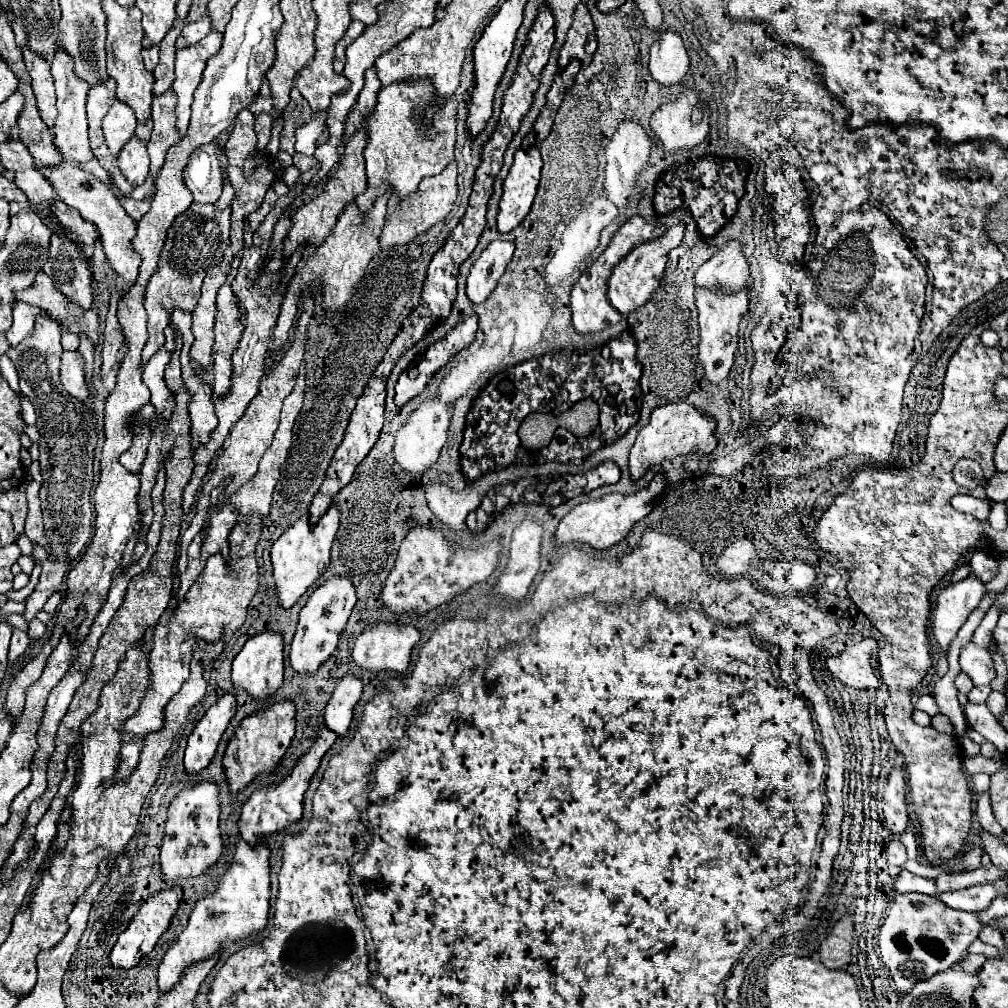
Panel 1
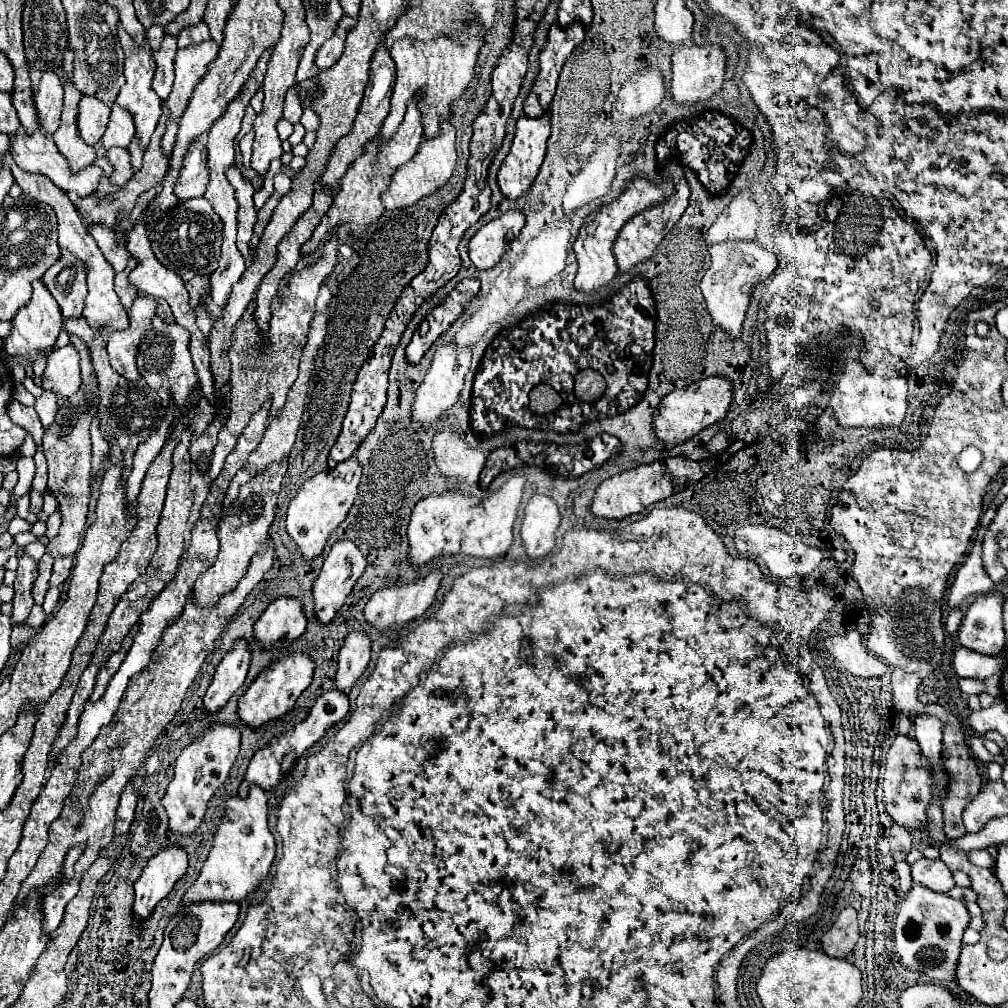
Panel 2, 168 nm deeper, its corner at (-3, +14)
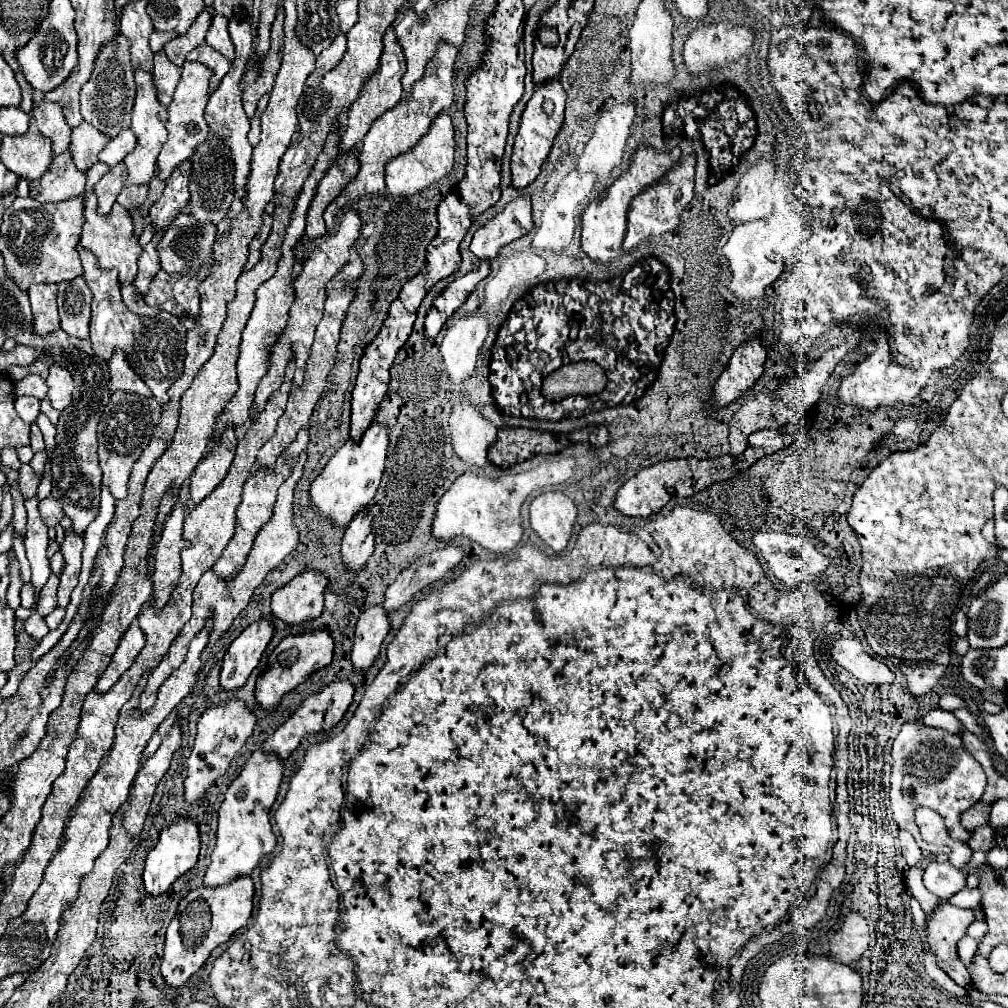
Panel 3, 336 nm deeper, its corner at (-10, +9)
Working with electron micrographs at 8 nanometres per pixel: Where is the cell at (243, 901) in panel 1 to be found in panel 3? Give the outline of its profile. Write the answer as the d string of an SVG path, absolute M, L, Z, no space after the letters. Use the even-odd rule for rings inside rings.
M257 749L247 759L241 773L231 781L219 809L217 845L211 853L211 865L207 867L203 881L207 887L217 887L241 875L249 875L253 867L259 865L261 859L275 849L277 839L271 831L269 809L277 799L281 779L283 779L283 761L275 753Z

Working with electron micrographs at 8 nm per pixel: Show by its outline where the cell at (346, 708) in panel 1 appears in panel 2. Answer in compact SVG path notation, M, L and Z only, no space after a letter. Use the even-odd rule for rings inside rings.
M364 630L350 632L340 656L338 656L338 670L336 670L336 688L344 694L350 692L350 688L356 684L356 680L364 674L366 666L370 662L370 640L364 634Z

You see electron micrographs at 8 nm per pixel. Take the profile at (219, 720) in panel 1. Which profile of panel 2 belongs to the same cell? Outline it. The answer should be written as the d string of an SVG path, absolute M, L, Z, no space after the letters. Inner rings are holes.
M240 640L216 668L214 680L204 696L204 710L208 714L216 714L230 700L230 696L234 696L238 688L244 686L248 662L250 662L248 646L244 640Z

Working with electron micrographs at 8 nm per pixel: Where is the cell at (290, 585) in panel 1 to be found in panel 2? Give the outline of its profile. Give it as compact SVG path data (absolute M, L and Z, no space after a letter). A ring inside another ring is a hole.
M350 458L346 462L336 464L336 468L332 472L320 472L320 474L312 476L298 490L298 494L294 496L294 500L288 506L286 532L296 542L298 552L304 562L310 562L318 554L322 554L330 532L334 532L342 524L342 520L346 518L346 514L350 510L350 506L356 498L356 492L358 492L358 482L360 482L360 466L358 466L356 458Z

